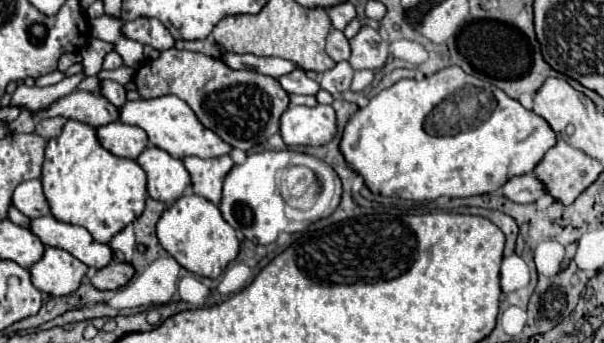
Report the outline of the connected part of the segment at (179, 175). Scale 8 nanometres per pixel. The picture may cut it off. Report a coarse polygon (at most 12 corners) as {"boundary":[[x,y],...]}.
{"boundary":[[157,146],[137,164],[153,200],[171,204],[191,188],[183,162]]}

